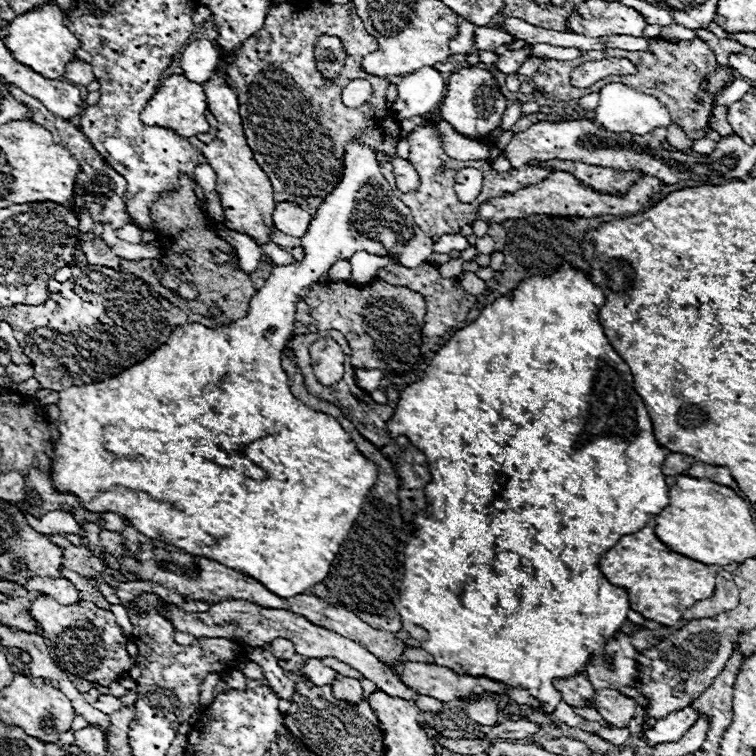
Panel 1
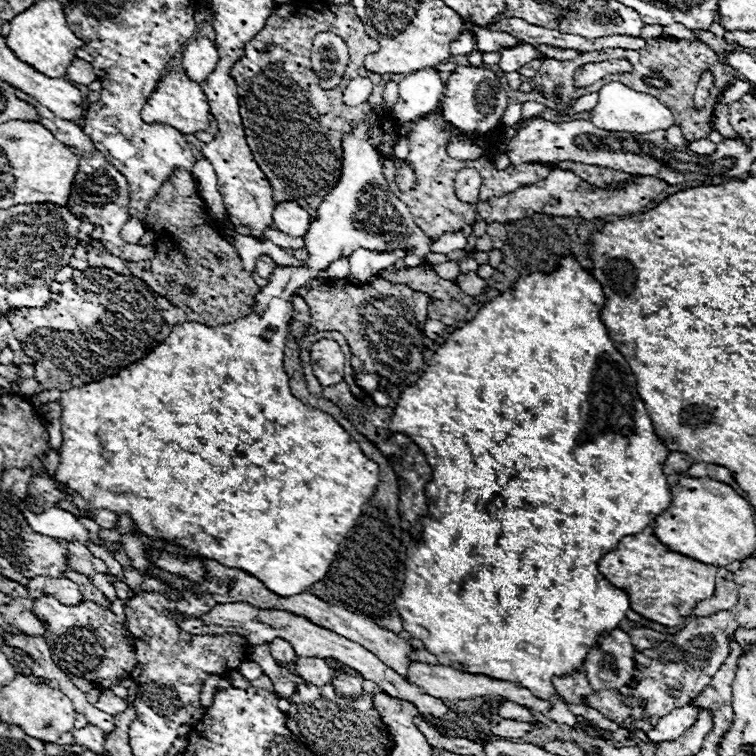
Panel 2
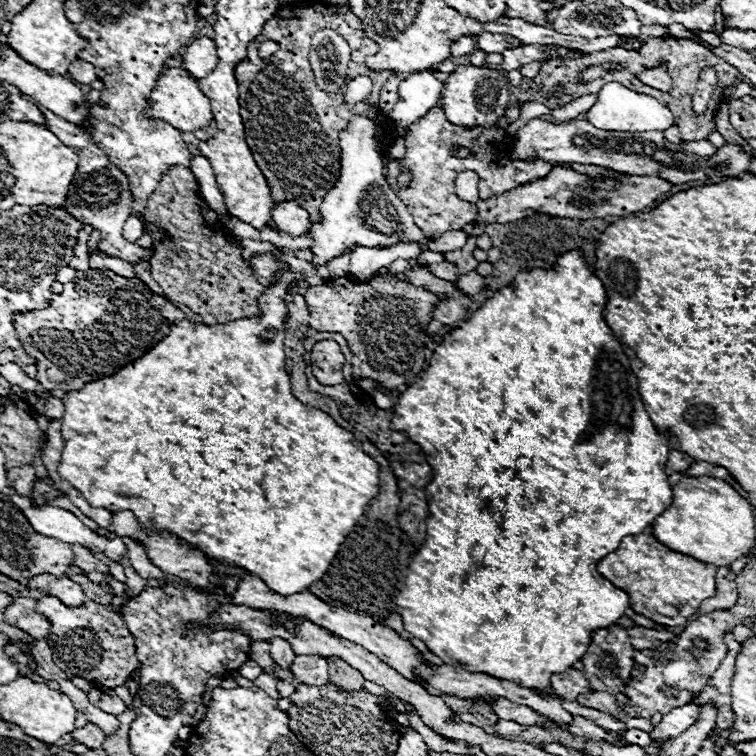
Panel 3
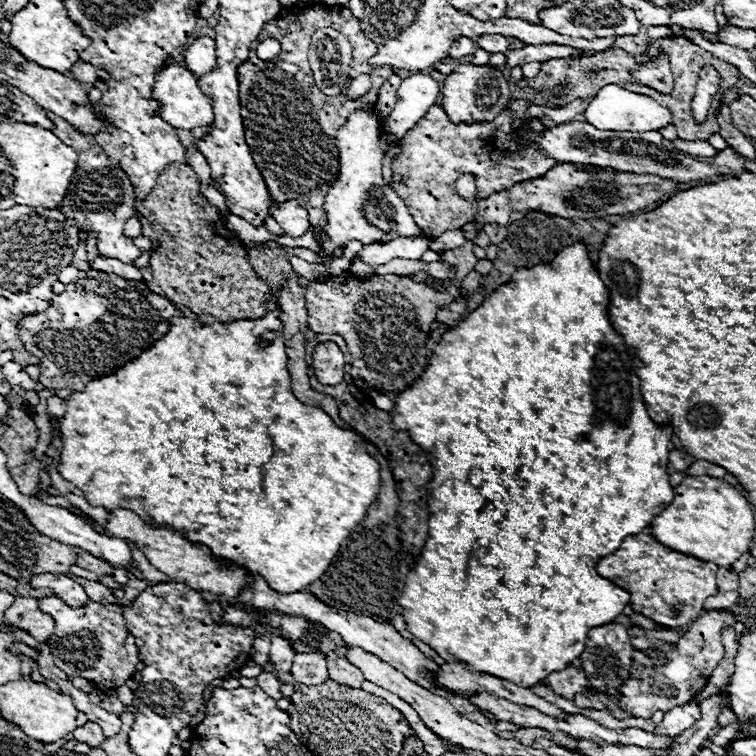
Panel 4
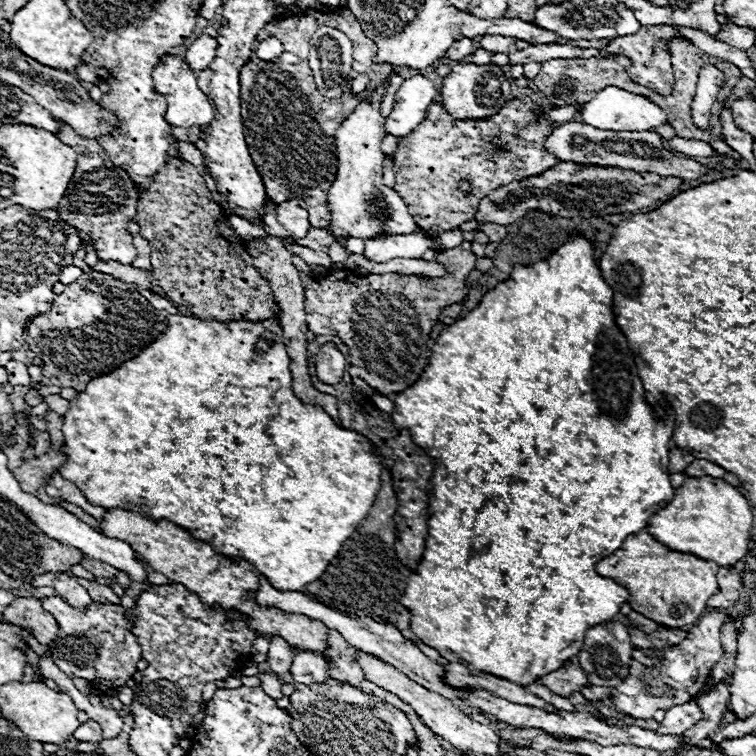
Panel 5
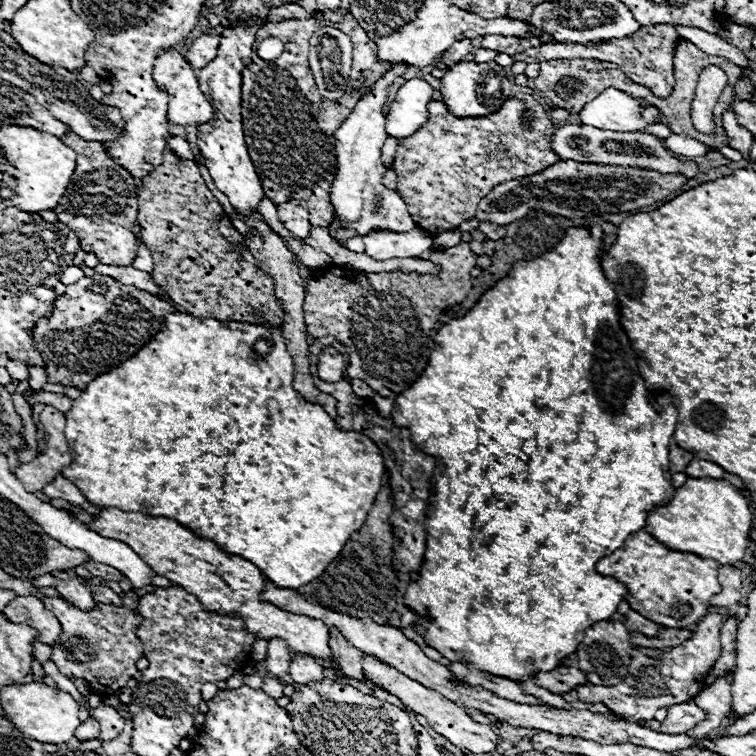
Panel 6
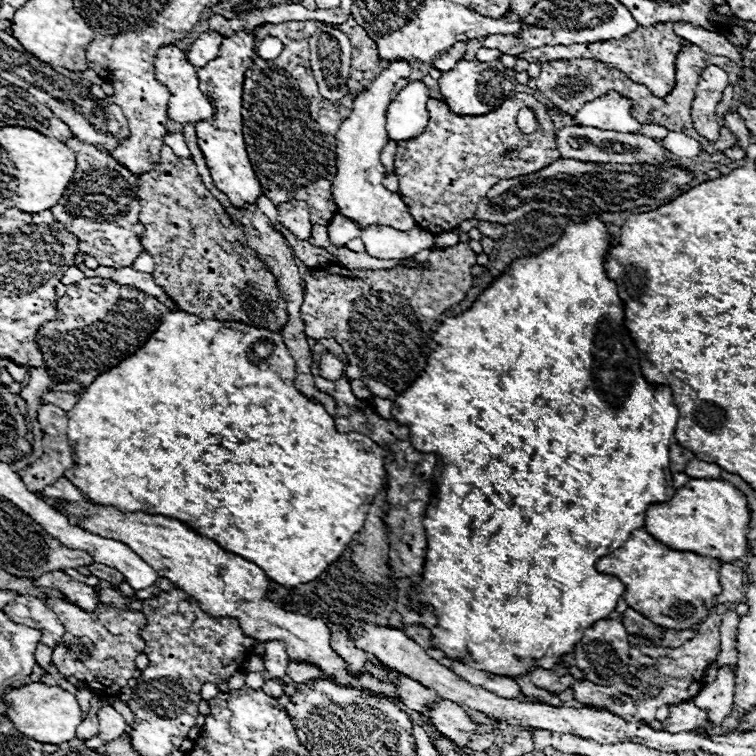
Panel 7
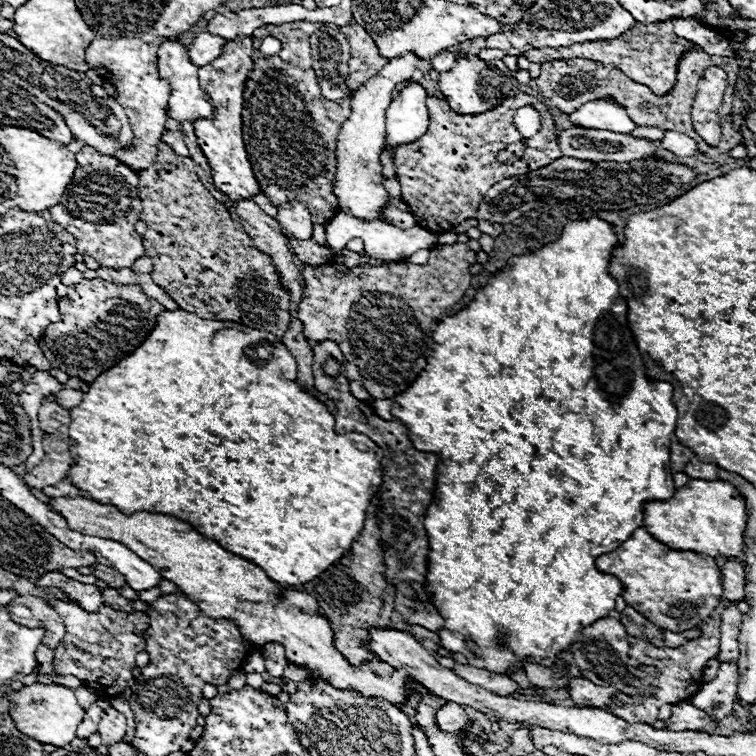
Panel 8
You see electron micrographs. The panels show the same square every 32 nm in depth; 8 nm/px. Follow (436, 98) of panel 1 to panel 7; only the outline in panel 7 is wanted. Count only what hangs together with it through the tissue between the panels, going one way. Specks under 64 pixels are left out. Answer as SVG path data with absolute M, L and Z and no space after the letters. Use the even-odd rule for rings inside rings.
M410 80L388 106L386 112L388 136L398 142L420 134L428 124L426 110L428 100L430 100L428 86L420 80Z

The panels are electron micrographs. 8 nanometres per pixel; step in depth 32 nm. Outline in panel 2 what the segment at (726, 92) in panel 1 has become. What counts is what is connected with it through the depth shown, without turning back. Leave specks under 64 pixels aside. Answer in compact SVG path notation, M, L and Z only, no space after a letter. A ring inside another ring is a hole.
M736 80L732 86L728 86L728 90L724 90L718 98L718 104L732 104L736 100L740 100L744 94L748 94L748 82L744 80Z

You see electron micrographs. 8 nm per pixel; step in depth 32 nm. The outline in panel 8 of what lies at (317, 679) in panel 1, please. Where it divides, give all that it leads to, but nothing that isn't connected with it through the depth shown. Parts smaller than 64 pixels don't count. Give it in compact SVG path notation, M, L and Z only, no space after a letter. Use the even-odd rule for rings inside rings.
M288 666L284 670L284 676L294 680L294 682L304 682L304 680L310 680L310 678L316 678L316 674L312 674L312 670L304 670L302 666Z

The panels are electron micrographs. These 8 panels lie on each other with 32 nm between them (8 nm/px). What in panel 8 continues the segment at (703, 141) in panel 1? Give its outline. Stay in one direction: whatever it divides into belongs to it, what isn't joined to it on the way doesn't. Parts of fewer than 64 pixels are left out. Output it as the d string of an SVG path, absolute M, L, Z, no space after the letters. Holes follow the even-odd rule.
M668 130L666 136L660 140L660 144L662 144L662 148L670 150L676 156L696 156L698 154L696 140L692 140L690 136L686 136L682 132Z

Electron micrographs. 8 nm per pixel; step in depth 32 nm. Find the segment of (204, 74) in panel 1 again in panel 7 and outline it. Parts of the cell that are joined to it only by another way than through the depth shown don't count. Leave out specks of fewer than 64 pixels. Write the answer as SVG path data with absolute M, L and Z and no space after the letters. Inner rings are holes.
M204 32L200 34L194 44L188 48L188 62L192 62L192 66L196 68L202 68L206 66L210 60L214 60L218 56L218 50L220 50L220 44L222 44L222 36L220 34L210 34L210 32Z

